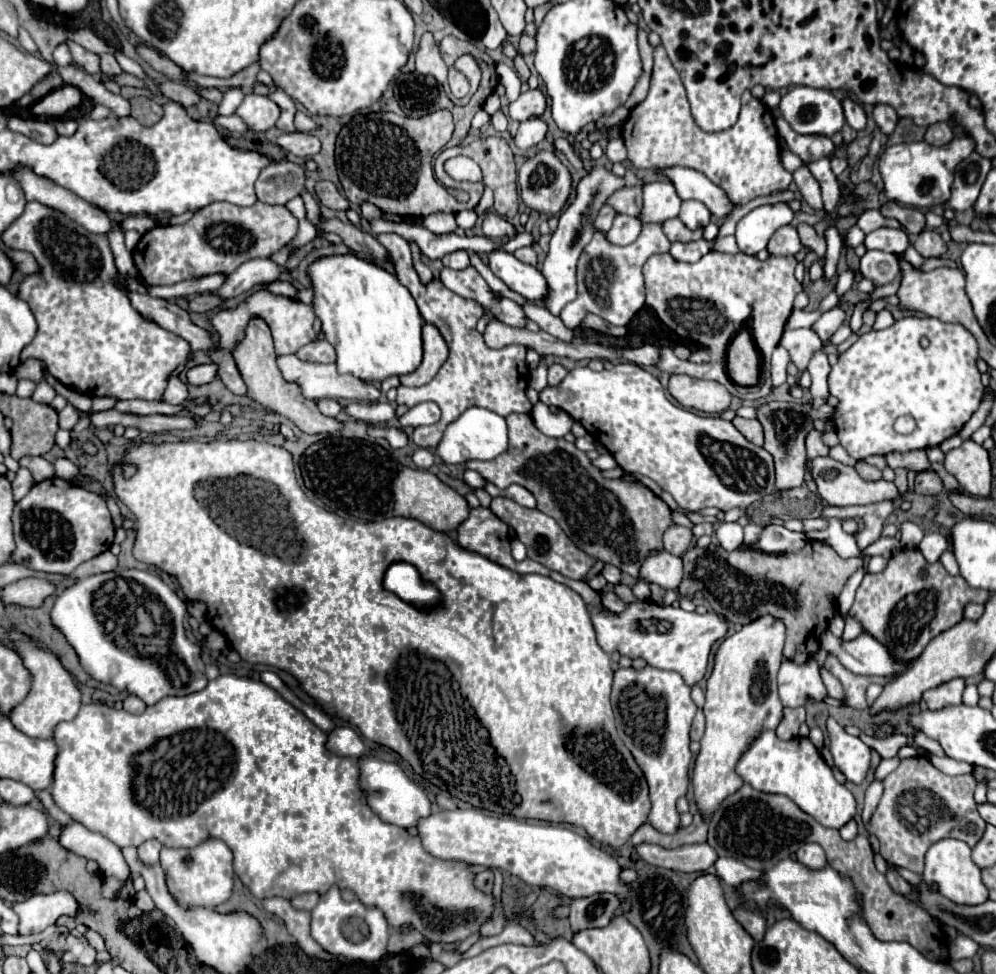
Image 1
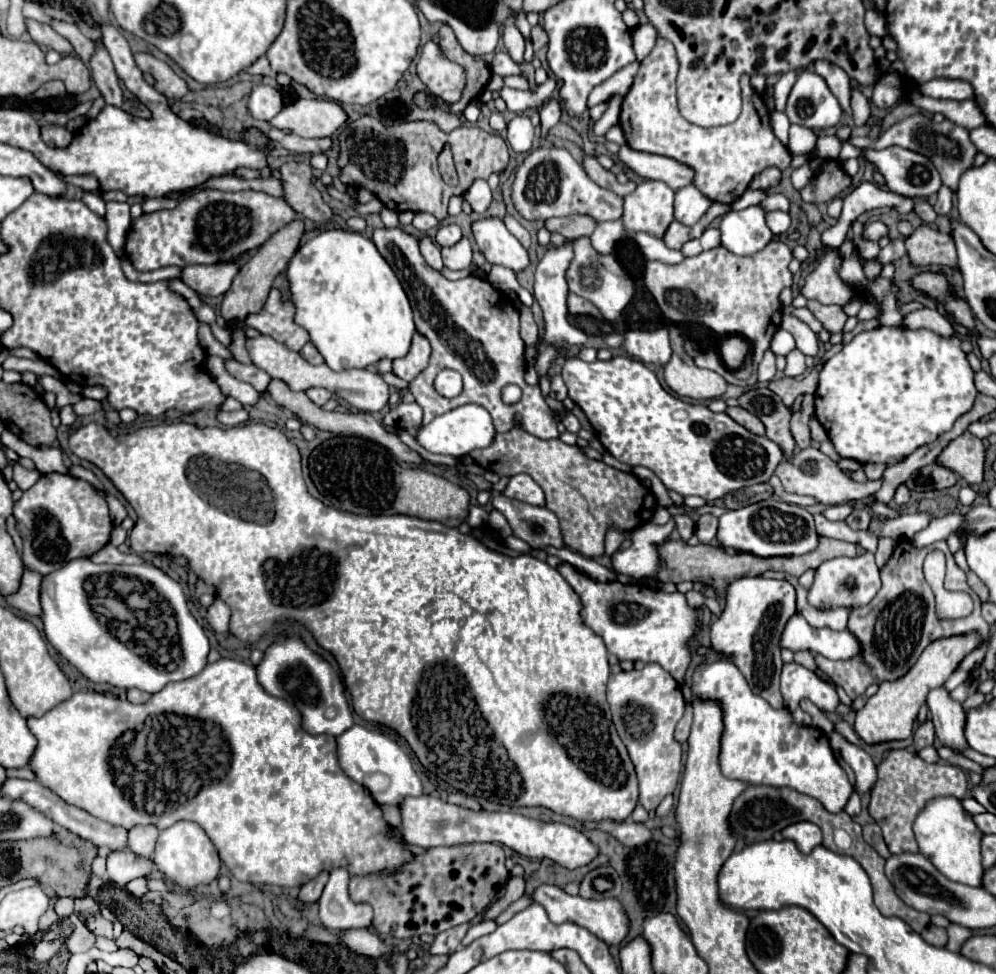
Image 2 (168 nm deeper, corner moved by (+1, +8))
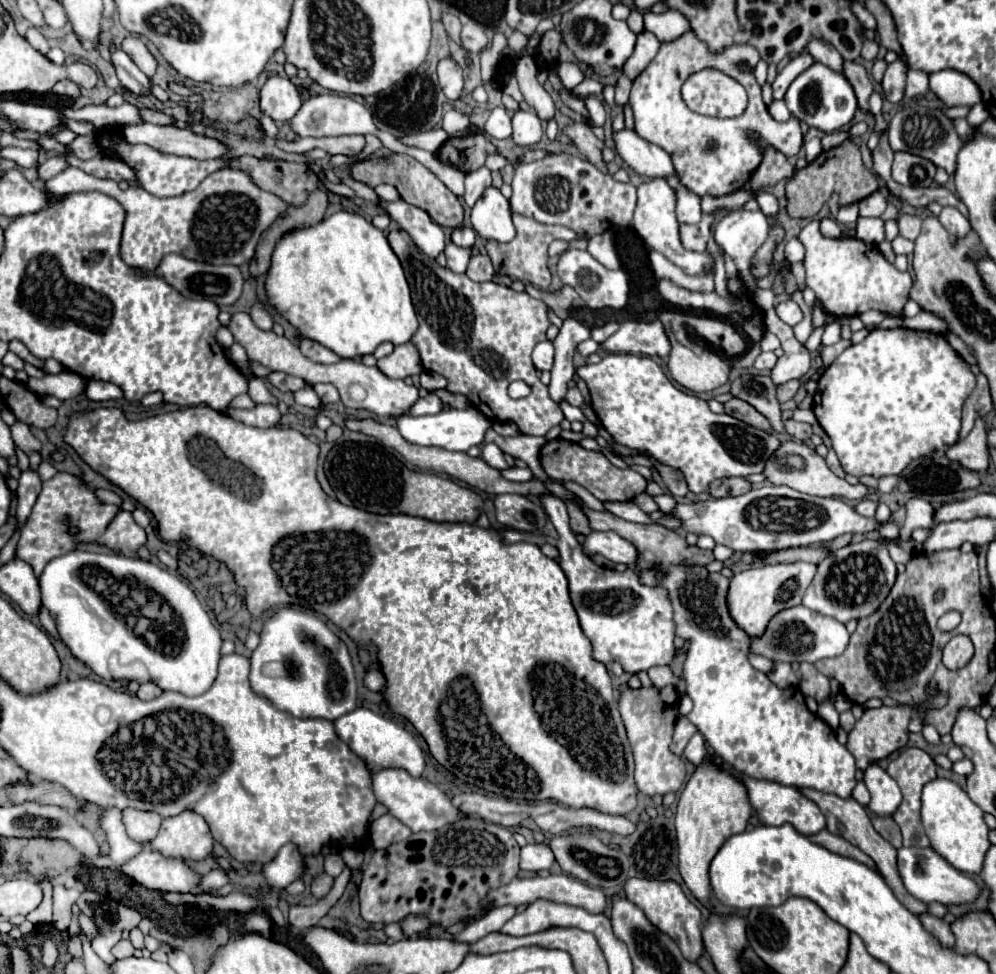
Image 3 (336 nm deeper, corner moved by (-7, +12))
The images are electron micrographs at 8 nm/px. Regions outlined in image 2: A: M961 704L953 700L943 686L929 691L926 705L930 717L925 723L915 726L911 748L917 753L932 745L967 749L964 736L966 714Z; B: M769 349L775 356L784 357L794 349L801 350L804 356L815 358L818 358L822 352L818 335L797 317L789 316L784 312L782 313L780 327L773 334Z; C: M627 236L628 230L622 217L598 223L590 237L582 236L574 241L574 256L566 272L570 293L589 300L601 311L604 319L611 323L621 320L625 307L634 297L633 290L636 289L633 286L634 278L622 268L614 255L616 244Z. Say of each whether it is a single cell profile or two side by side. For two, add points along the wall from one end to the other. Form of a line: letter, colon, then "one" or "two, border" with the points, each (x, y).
A: two, border (929, 719), (934, 729), (937, 744)
B: two, border (779, 327), (786, 329), (790, 333), (796, 343), (796, 348)
C: two, border (590, 237), (589, 243), (596, 251), (602, 254), (613, 253)

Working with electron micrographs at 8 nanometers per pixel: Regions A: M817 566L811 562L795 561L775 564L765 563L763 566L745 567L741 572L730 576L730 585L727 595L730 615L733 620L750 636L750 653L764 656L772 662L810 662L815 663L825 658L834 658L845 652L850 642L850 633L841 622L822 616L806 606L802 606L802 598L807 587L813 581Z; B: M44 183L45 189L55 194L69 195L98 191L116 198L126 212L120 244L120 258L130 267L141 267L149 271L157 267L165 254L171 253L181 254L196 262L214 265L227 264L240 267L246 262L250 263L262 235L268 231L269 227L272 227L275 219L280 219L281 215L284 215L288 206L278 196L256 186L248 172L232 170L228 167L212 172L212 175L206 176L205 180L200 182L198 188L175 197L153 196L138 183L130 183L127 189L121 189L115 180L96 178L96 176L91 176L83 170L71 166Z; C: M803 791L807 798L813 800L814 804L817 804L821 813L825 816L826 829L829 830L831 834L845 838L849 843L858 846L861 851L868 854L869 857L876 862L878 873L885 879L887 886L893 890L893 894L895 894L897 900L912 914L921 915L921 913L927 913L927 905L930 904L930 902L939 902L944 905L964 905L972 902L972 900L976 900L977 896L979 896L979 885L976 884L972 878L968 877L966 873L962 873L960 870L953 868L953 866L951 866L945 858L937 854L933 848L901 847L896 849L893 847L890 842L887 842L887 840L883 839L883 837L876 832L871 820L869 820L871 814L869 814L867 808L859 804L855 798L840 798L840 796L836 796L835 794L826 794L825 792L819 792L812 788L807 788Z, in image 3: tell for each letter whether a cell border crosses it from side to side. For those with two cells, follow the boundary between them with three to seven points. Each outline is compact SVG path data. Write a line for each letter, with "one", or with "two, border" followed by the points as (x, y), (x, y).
A: two, border (801, 604), (798, 603), (781, 609), (767, 623), (762, 634), (750, 637)
B: one
C: two, border (898, 849), (895, 861), (900, 880), (913, 896), (920, 899), (926, 905)

